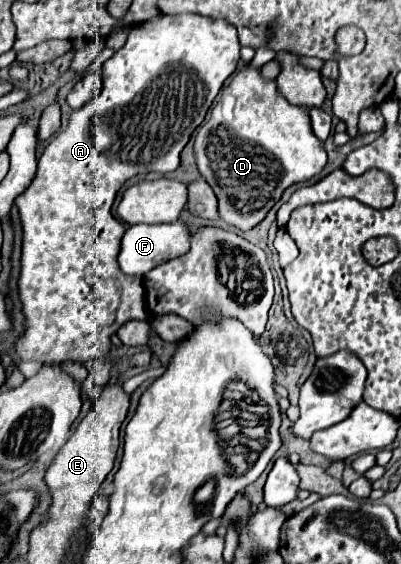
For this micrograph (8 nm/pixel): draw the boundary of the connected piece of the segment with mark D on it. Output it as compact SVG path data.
M246 63L244 69L234 75L226 91L236 97L234 117L226 121L222 109L214 107L212 117L198 129L198 135L194 139L194 155L202 177L218 197L220 219L244 233L256 227L268 215L286 187L318 175L326 165L326 151L322 147L322 141L312 133L308 107L286 103L286 99L278 93L276 79L262 79L258 67Z

